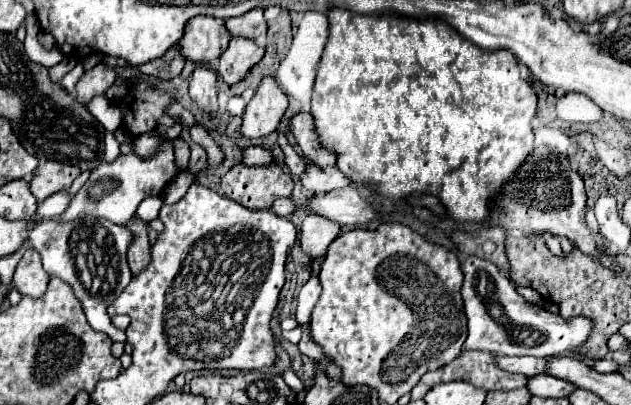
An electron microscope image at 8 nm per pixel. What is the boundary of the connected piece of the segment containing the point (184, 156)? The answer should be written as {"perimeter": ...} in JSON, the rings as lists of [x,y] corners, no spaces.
{"perimeter":[[[182,136],[174,138],[172,142],[174,142],[174,154],[176,154],[178,172],[190,172],[188,170],[188,162],[190,162],[190,146],[188,146],[188,142]]]}

